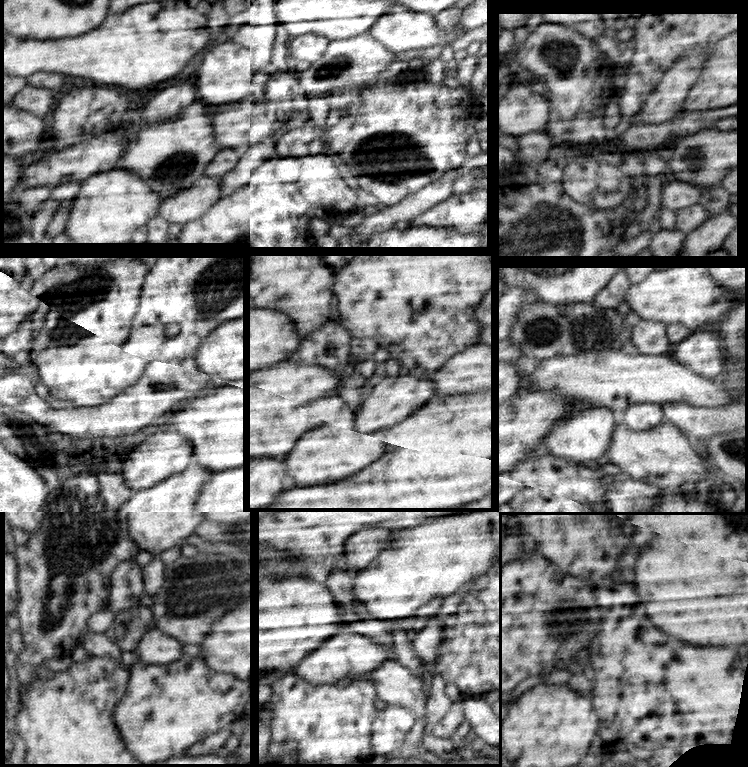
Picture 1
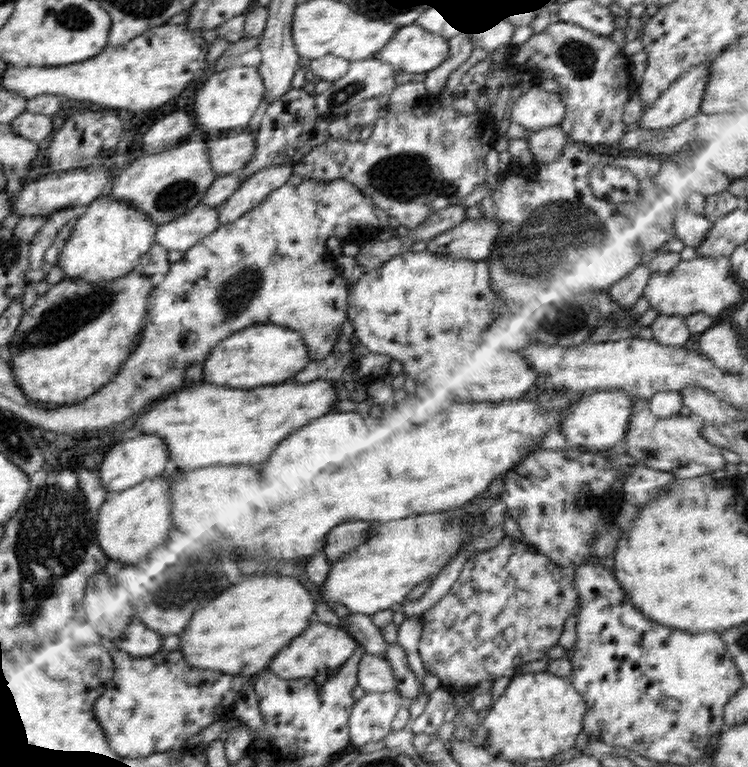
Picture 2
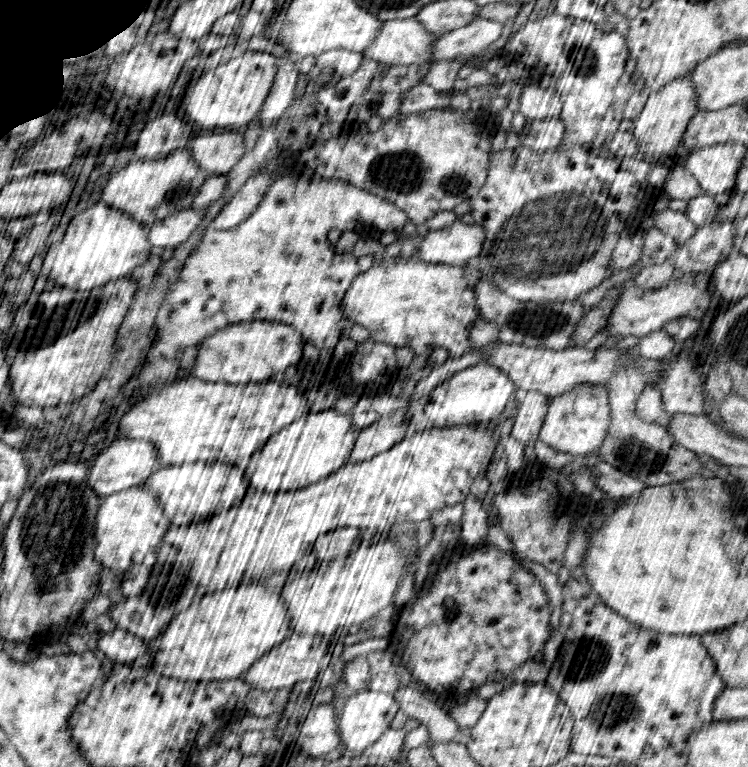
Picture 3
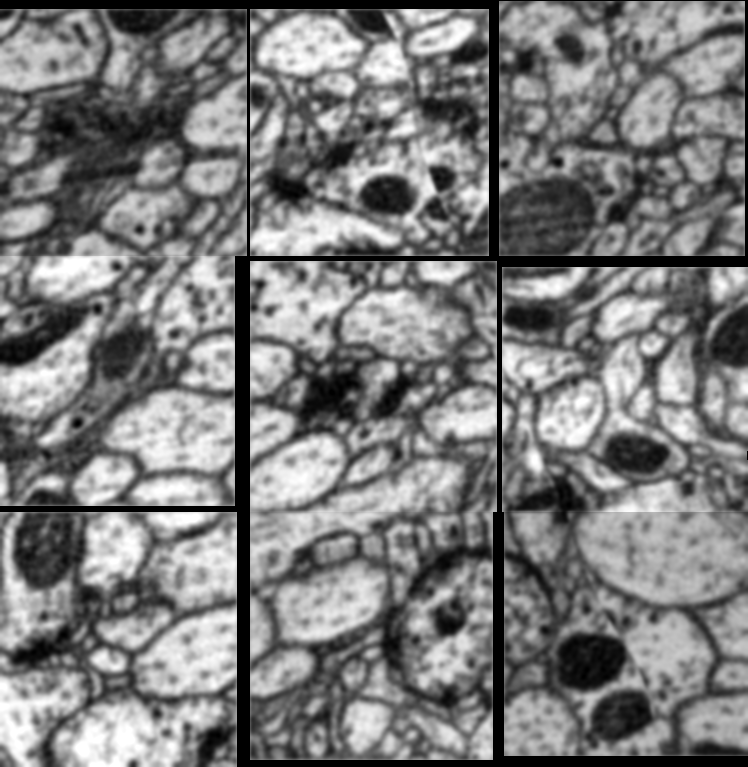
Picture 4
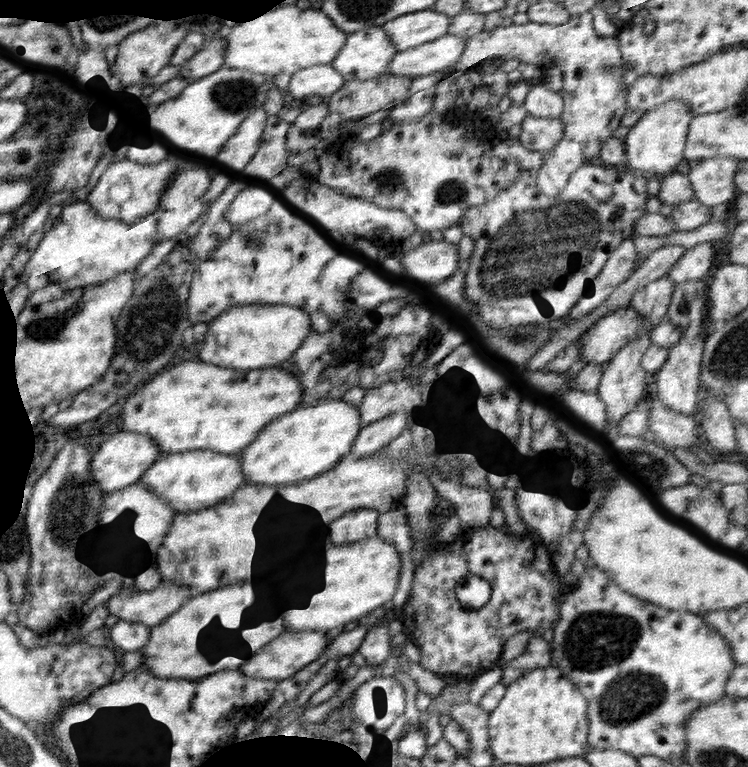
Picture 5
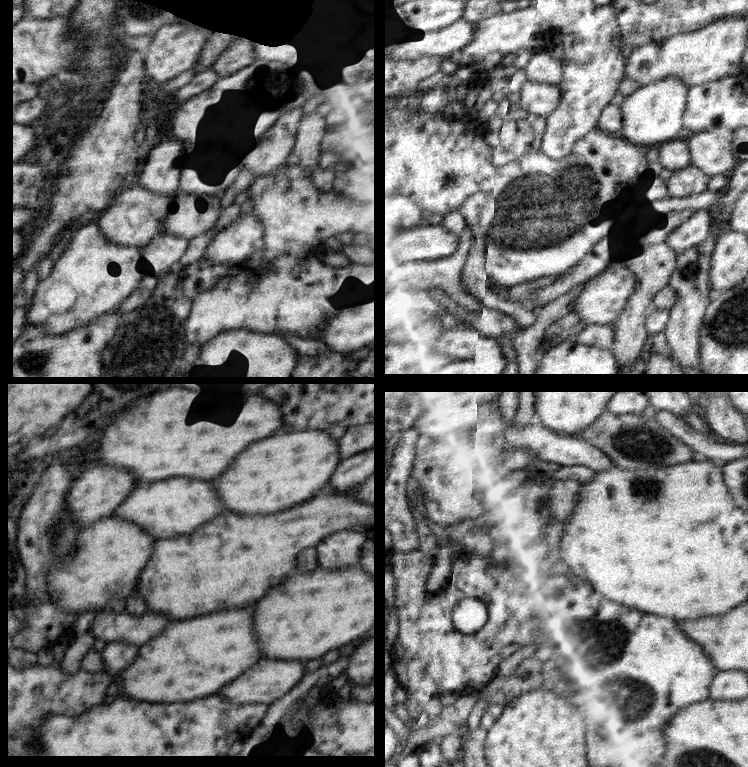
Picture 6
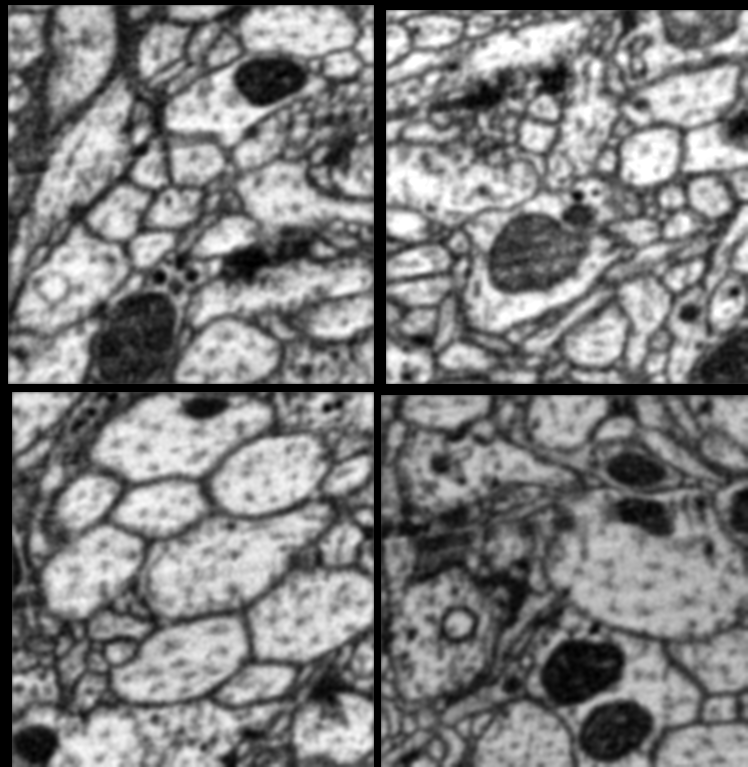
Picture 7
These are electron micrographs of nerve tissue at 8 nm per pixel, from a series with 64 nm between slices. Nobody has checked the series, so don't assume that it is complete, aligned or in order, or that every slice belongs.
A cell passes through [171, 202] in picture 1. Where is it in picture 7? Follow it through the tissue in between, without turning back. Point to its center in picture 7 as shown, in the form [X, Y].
[148, 247]

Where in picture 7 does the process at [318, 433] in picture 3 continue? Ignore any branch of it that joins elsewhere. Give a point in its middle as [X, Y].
[270, 475]

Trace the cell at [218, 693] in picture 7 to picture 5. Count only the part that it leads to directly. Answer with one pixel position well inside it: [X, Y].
[282, 658]

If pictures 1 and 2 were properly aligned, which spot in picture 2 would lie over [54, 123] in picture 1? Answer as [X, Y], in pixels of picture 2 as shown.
[59, 147]

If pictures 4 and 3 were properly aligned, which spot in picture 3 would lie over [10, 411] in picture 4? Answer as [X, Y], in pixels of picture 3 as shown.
[20, 403]

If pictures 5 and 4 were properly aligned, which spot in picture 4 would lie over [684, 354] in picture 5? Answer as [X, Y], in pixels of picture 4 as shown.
[678, 343]

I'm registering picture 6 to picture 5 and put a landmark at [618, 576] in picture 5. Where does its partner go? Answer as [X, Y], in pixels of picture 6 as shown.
[604, 584]

